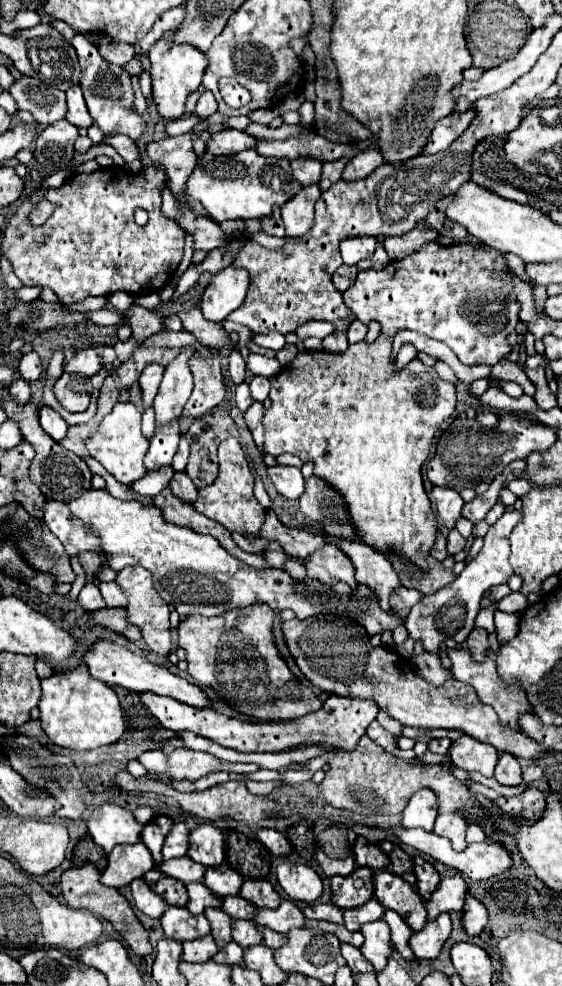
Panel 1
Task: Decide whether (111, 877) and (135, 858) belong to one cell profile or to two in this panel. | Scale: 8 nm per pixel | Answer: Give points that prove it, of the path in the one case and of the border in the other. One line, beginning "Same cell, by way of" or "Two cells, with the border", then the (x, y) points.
Same cell, by way of (120, 862)

